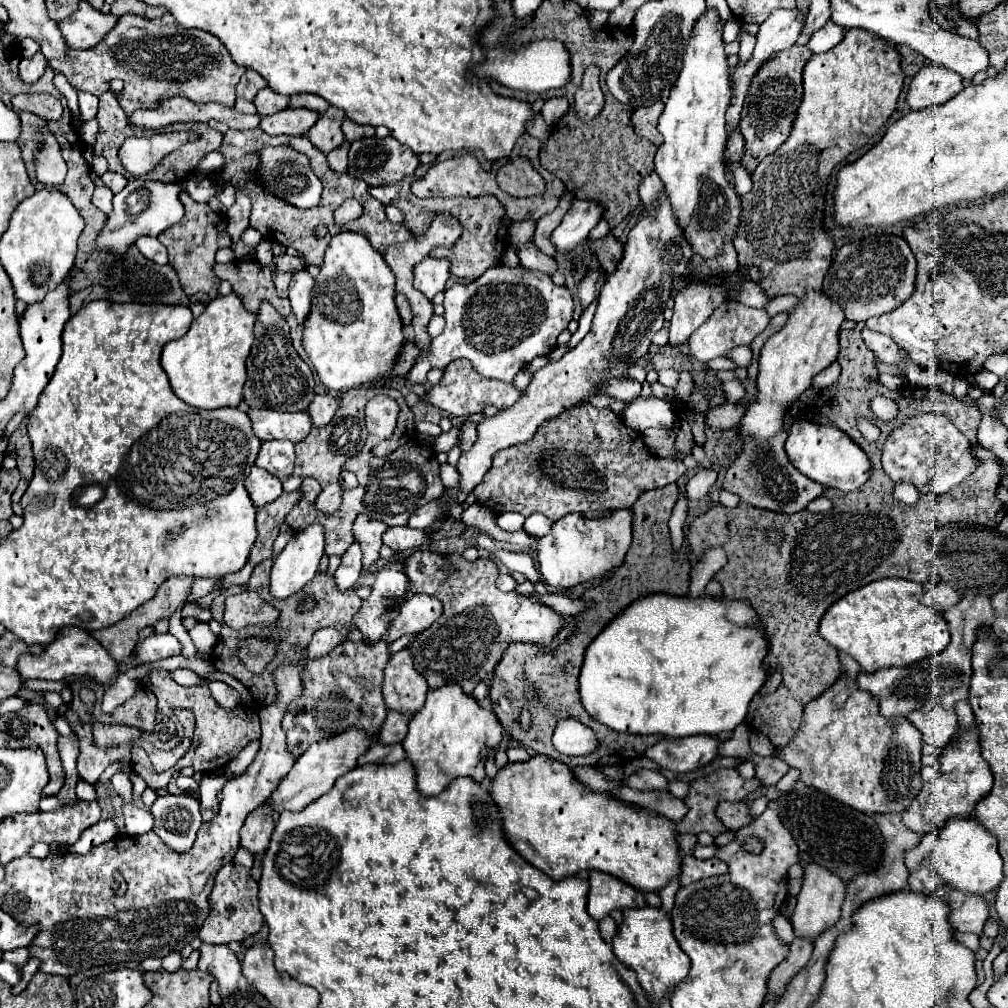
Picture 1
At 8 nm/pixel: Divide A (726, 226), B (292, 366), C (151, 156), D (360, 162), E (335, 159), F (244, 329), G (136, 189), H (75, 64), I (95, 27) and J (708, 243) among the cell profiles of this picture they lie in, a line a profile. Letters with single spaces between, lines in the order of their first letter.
A J
B
C
D
E
F
G
H
I

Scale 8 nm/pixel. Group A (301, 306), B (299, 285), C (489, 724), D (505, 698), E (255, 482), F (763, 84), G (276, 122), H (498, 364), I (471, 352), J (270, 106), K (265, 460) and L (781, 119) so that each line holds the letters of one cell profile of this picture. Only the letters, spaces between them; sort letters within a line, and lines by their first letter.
A B
C
D
E
F L
G
H I
J
K

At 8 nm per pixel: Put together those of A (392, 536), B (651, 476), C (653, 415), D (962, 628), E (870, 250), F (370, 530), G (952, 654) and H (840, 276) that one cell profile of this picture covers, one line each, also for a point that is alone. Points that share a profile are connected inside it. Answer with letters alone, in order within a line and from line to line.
A
B
C
D G
E H
F

